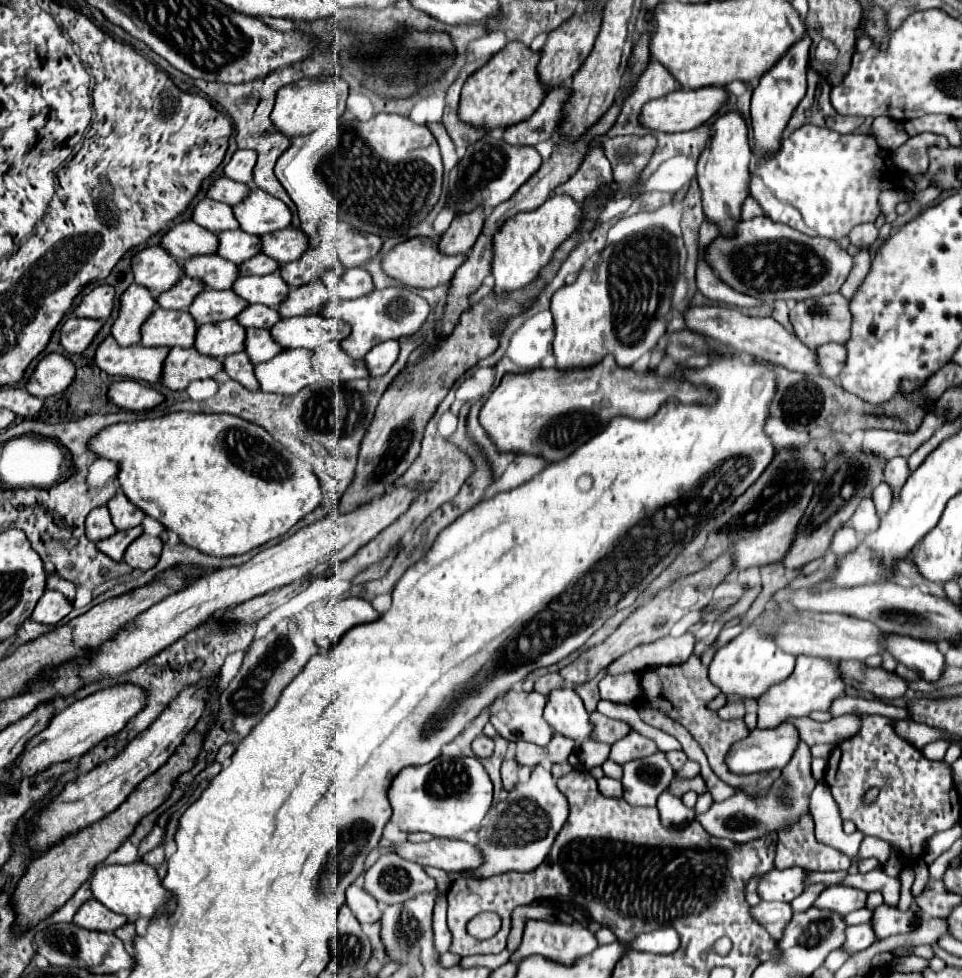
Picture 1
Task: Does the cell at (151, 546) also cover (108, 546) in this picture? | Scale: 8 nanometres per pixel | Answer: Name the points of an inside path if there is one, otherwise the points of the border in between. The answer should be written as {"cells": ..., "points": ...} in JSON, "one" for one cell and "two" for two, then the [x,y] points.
{"cells":"two","points":[[123,561],[127,547],[129,547],[129,545],[131,545],[131,543],[133,543],[135,539],[138,539],[144,533]]}

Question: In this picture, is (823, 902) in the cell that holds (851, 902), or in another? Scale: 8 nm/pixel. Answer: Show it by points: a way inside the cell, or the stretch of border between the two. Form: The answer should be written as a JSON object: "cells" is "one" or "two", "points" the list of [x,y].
{"cells":"one","points":[[837,896]]}

